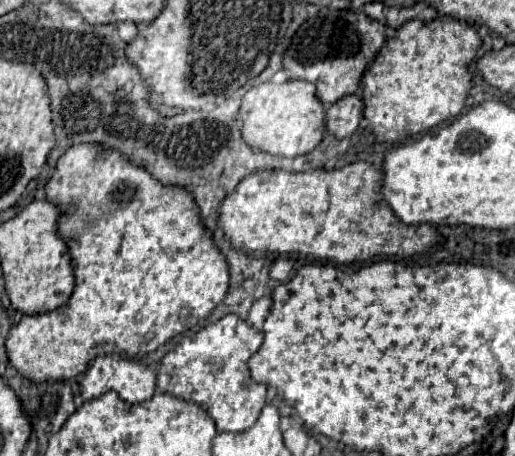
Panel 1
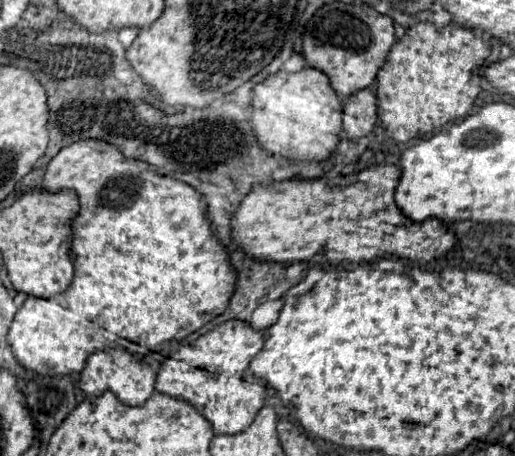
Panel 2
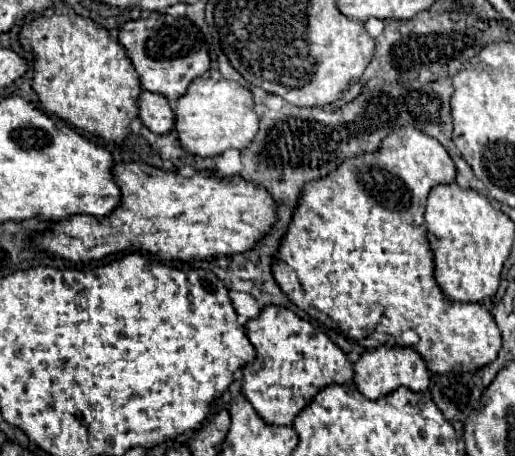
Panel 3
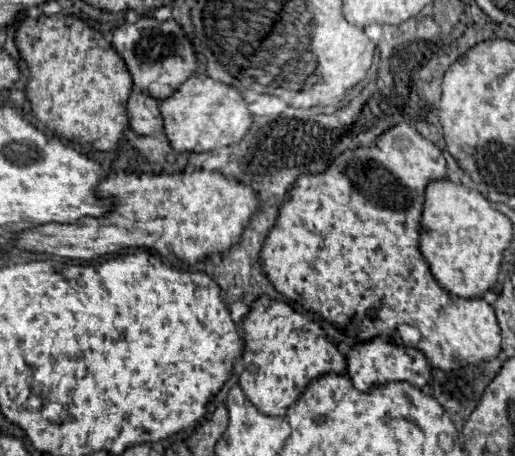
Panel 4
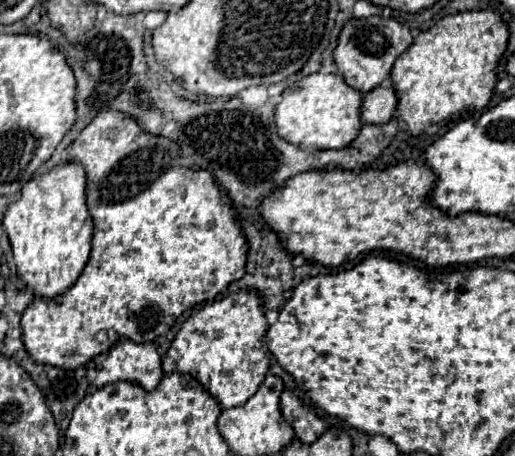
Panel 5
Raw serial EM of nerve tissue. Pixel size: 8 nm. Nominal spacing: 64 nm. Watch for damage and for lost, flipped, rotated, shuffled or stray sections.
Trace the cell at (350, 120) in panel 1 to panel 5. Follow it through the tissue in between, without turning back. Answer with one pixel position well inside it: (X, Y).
(378, 106)

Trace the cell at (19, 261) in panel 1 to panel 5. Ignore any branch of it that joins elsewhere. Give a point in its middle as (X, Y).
(50, 233)

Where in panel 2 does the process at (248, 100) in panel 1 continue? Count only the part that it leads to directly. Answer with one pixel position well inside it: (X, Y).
(296, 117)

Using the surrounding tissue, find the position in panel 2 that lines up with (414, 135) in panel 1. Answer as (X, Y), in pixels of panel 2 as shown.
(419, 135)

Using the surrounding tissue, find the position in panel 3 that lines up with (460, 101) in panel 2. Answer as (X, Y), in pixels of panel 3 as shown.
(57, 98)

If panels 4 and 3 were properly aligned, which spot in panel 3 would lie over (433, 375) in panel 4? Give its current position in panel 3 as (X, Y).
(430, 376)

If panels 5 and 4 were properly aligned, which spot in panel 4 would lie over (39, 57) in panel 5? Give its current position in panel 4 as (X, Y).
(471, 60)

